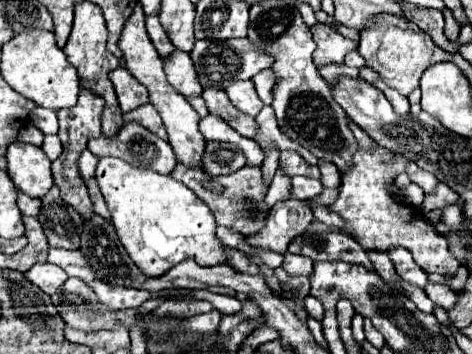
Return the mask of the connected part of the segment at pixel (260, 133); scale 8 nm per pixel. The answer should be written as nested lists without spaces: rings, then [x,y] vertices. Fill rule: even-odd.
[[[263,106],[263,110],[257,114],[257,124],[259,124],[259,130],[255,134],[255,142],[263,148],[263,152],[271,150],[271,148],[277,148],[279,152],[285,152],[285,150],[295,150],[297,154],[303,150],[303,146],[295,146],[295,142],[291,142],[277,126],[275,122],[275,112],[271,106]]]

